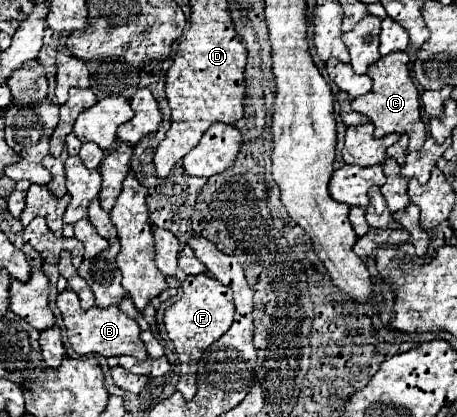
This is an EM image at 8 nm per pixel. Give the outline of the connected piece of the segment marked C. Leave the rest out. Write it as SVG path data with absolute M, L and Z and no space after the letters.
M396 51L392 55L380 57L372 67L368 67L366 75L372 79L374 87L370 93L356 97L352 101L352 109L358 113L364 113L370 123L374 125L374 137L380 139L388 133L406 133L410 137L410 149L420 151L420 147L426 141L426 129L420 119L420 93L410 77L408 67L408 55L404 51Z

